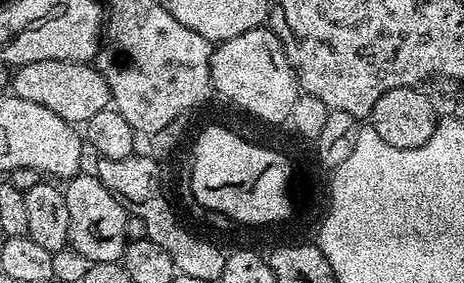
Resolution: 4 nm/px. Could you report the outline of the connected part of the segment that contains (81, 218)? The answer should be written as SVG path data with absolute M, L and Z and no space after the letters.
M85 175L70 176L63 188L67 198L67 211L71 217L70 245L94 264L118 262L125 255L130 215L125 211L125 205L115 198L115 194L111 194L111 190L99 182L97 175Z

